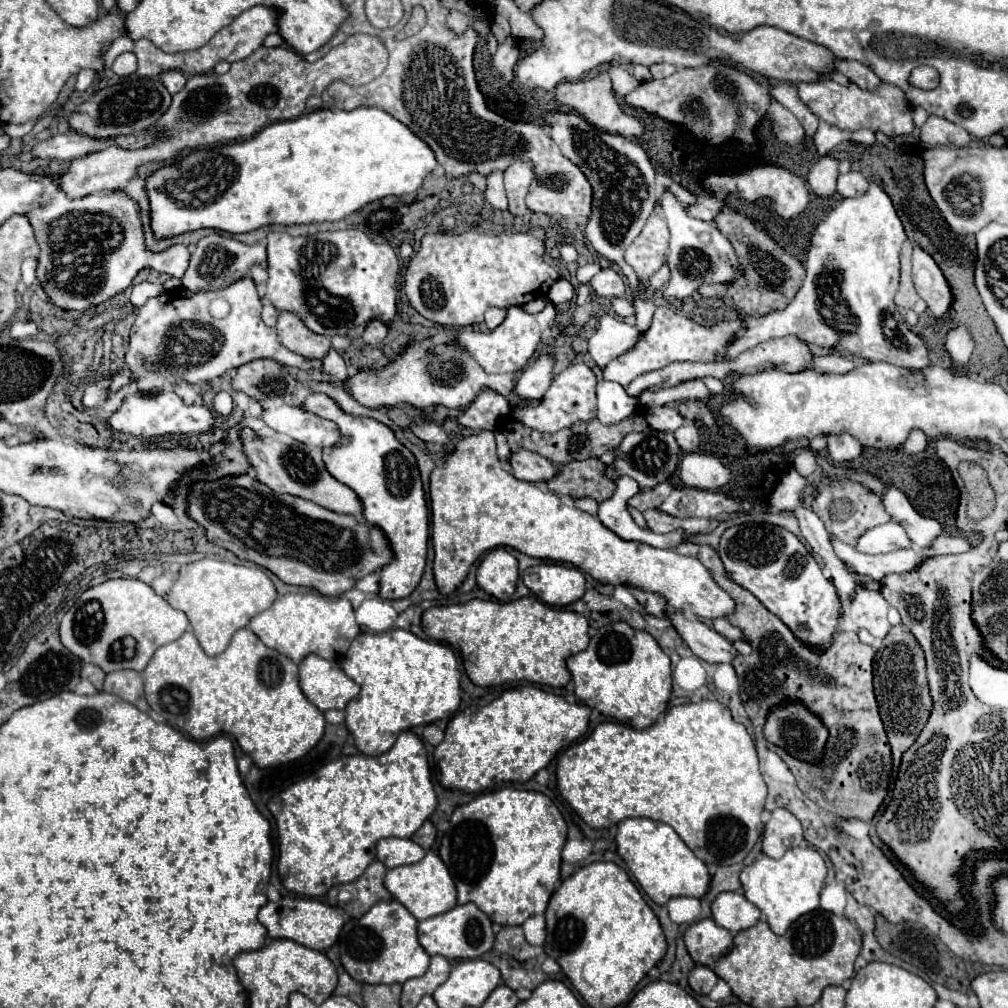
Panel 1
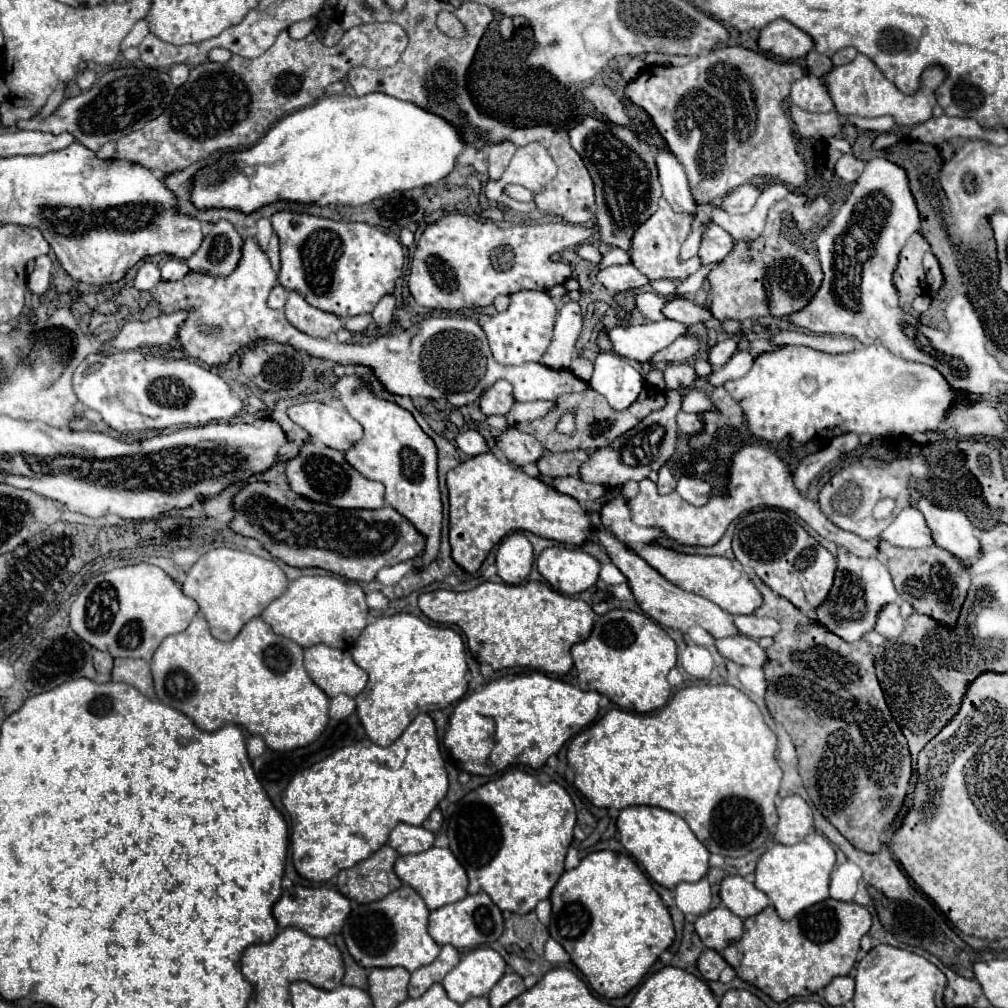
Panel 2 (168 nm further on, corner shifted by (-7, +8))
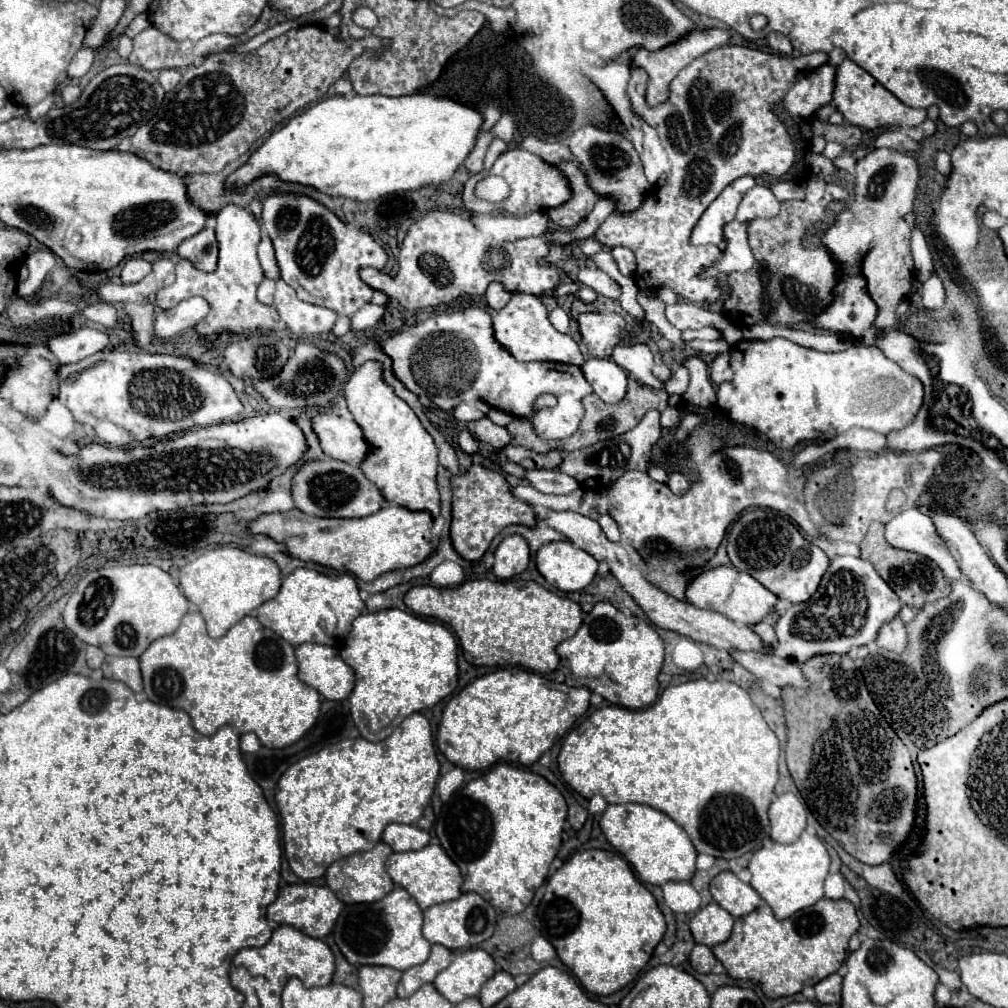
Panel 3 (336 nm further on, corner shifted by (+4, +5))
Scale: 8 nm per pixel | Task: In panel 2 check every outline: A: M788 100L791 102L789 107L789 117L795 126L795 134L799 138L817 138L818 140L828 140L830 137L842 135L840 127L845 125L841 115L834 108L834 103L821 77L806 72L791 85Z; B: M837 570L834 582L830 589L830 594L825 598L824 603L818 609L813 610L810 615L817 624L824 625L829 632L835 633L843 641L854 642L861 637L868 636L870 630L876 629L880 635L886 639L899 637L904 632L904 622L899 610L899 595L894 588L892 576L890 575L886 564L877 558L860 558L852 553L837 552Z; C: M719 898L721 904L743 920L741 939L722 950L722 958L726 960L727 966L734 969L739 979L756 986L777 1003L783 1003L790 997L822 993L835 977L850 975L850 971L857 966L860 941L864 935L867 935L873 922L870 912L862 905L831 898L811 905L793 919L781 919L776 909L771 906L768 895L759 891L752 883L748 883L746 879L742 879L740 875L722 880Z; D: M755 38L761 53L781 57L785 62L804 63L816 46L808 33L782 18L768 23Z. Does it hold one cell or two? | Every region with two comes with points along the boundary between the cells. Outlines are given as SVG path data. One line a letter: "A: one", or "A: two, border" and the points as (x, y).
A: two, border (791, 104), (796, 104), (811, 112), (835, 110)
B: two, border (897, 602), (887, 603), (878, 611), (873, 628)
C: two, border (770, 906), (766, 906), (756, 914), (748, 916), (743, 920)
D: one

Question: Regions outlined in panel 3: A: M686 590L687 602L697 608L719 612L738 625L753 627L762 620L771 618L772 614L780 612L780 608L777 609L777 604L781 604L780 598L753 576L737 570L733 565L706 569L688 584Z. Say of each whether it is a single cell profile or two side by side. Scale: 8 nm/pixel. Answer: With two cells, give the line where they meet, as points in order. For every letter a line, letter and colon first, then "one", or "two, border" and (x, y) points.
A: one

